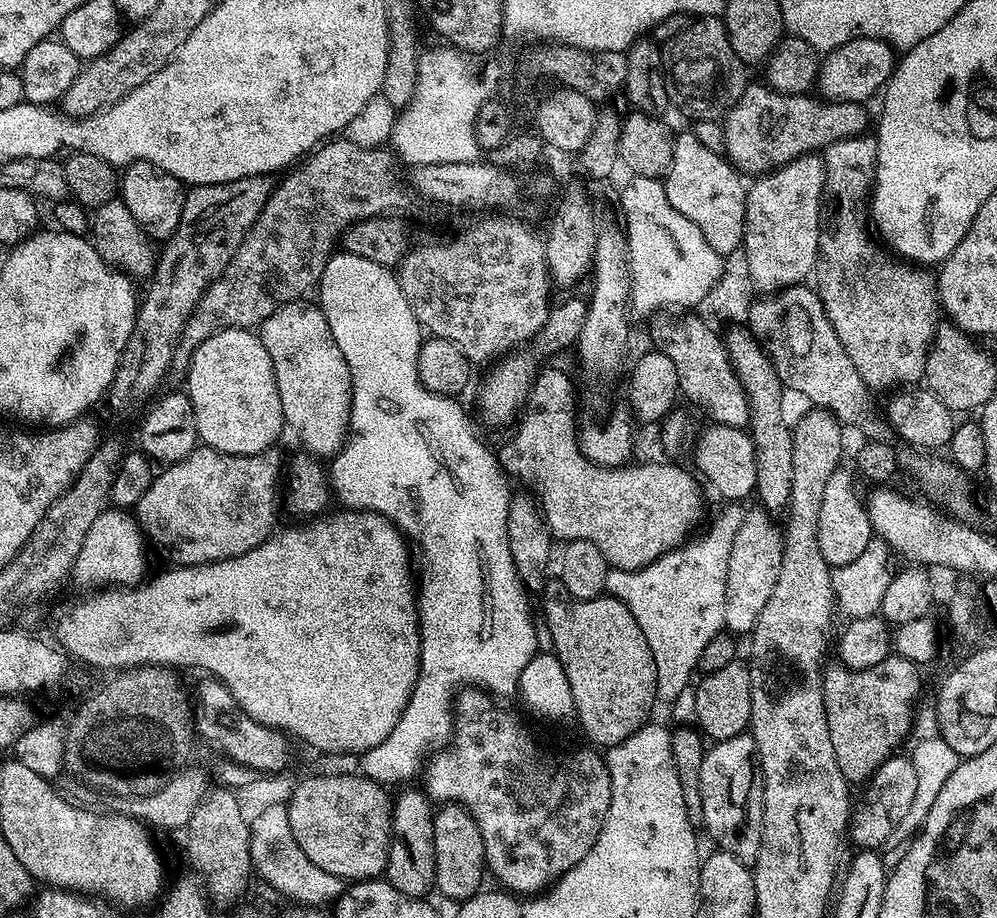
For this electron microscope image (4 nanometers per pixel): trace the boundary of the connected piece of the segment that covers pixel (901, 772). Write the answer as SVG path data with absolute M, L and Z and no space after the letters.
M893 754L889 756L867 781L866 787L868 789L864 792L864 801L861 802L857 810L855 807L850 818L850 840L857 849L880 850L898 822L905 817L906 812L910 809L910 802L913 801L914 793L917 792L917 771L914 770L914 762L907 755Z

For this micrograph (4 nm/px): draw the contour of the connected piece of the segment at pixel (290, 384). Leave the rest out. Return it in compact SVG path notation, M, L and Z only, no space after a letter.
M299 300L279 307L259 325L258 335L274 364L285 425L300 437L309 455L330 458L343 447L348 432L352 379L324 312L308 302Z

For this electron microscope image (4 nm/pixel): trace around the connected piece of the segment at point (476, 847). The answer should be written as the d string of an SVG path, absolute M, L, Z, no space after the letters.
M444 802L434 812L435 887L455 902L463 902L481 891L486 877L486 857L478 822L463 804Z

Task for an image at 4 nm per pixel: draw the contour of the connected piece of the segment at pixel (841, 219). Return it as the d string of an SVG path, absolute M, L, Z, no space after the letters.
M859 134L857 136L848 136L845 140L839 140L838 142L834 142L833 144L828 145L827 148L823 149L822 152L822 159L824 161L824 202L822 205L822 231L820 233L820 256L822 259L819 261L818 264L818 276L820 272L820 284L818 283L818 291L820 293L820 300L824 304L824 309L826 310L826 314L830 318L830 322L834 326L834 330L838 334L838 338L842 342L842 346L846 350L846 354L850 354L850 362L854 362L854 366L858 370L858 374L861 378L864 379L865 385L869 389L872 388L886 388L890 384L900 384L896 386L902 386L904 382L912 382L914 380L918 380L918 382L924 380L924 371L926 370L926 358L928 357L928 351L930 350L930 346L932 345L932 339L934 338L934 334L936 333L936 326L937 324L941 323L942 320L942 308L941 305L938 303L938 284L937 281L934 279L933 273L932 276L930 273L931 271L920 269L916 266L911 266L909 263L906 262L899 262L897 259L891 258L892 260L884 260L884 256L882 253L878 252L872 245L868 244L868 234L864 230L864 220L860 217L860 212L856 209L856 200L864 200L867 201L870 196L870 189L873 187L874 184L874 169L876 167L876 137L872 134Z

